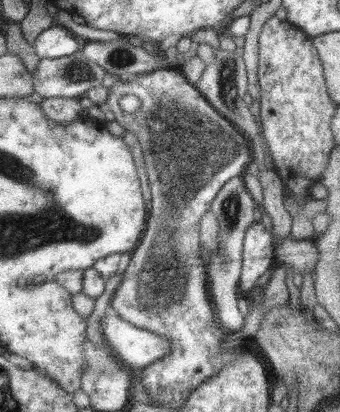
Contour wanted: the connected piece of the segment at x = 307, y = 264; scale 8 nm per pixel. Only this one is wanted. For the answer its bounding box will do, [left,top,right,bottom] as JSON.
[275,236,319,276]

